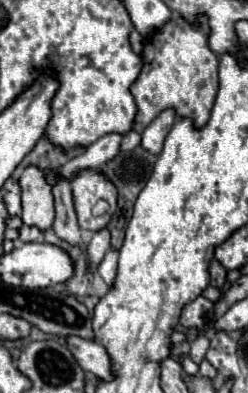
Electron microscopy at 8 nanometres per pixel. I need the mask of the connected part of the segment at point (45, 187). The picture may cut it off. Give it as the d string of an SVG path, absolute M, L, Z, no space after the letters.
M28 165L22 169L20 177L22 191L22 221L24 225L34 225L42 231L52 227L54 221L54 199L52 187L44 177L44 171L36 165Z

